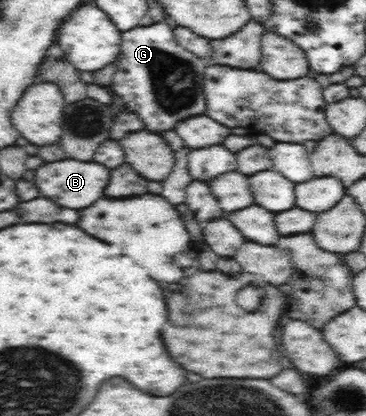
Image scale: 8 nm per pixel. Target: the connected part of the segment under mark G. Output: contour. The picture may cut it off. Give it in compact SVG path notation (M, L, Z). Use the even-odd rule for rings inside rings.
M168 24L140 26L136 30L122 32L121 36L122 54L118 56L118 70L113 75L108 92L112 92L114 98L122 98L128 109L138 112L148 130L174 130L180 120L205 115L202 80L208 64L176 44Z

